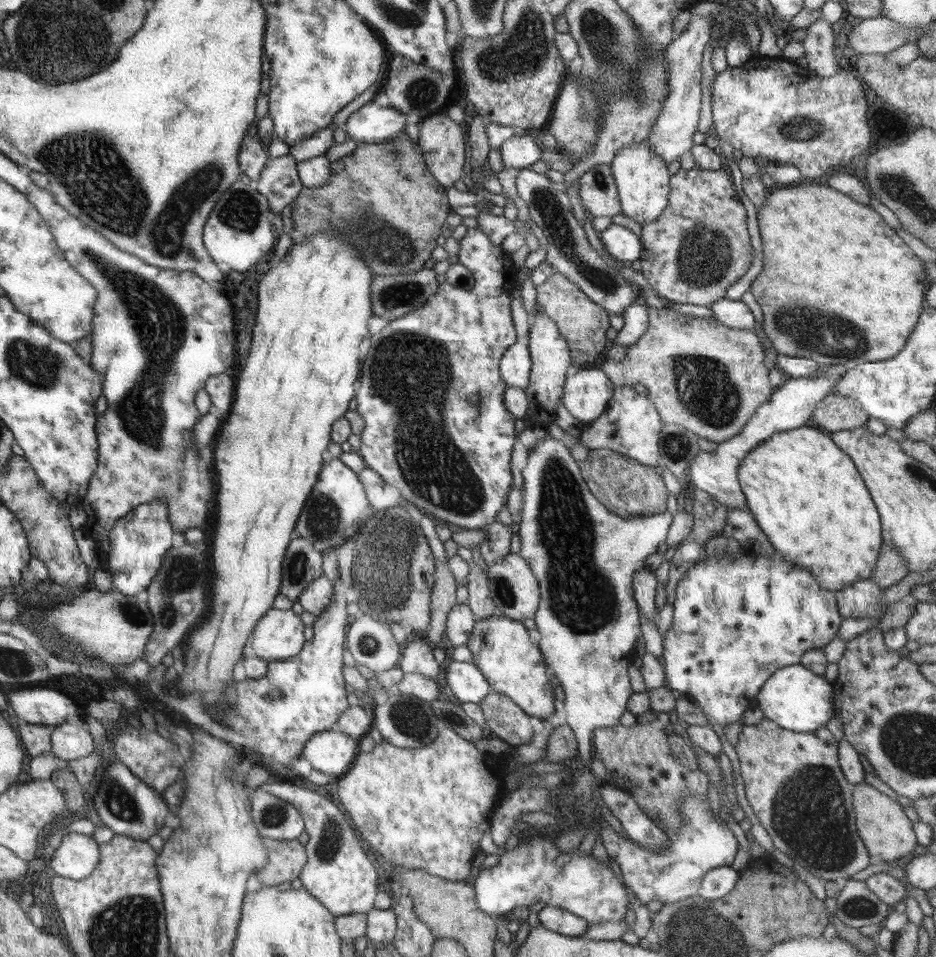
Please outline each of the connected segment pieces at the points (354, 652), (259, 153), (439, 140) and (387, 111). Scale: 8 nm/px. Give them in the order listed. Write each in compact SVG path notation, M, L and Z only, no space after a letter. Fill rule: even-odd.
M362 613L348 632L348 650L358 664L375 673L399 666L402 645L399 645L388 623Z
M250 128L250 132L245 136L238 159L242 172L251 178L253 183L257 182L261 178L261 172L265 170L268 152L254 128Z
M442 112L434 113L429 117L417 120L419 128L419 143L423 152L425 163L432 176L442 186L454 186L456 180L466 177L464 164L466 164L466 129L465 124L457 124Z
M368 102L350 114L346 120L346 134L356 143L381 143L404 131L413 118L392 107Z

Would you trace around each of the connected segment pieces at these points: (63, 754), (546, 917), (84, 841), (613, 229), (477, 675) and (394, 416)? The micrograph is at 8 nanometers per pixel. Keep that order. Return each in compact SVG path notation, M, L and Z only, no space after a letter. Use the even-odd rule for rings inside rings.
M64 722L50 727L51 752L62 760L76 760L94 752L95 739L86 725L76 726Z
M550 906L538 910L538 920L541 926L552 932L571 937L583 936L589 925L589 922L567 910Z
M68 832L62 838L60 846L53 850L50 866L58 876L72 880L84 880L96 868L99 863L99 856L99 844L93 836Z
M612 224L606 230L598 232L598 236L602 240L604 248L608 250L608 254L619 263L626 262L626 260L634 262L640 258L641 240L630 229Z
M450 662L446 670L446 682L460 702L479 704L493 691L486 677L473 662Z
M467 227L466 234L459 242L458 262L472 272L476 284L467 290L442 284L438 288L438 292L424 306L402 316L402 318L390 321L382 332L370 337L362 362L360 388L358 388L356 396L358 405L355 411L364 419L364 430L360 434L361 445L356 449L356 452L363 458L364 464L378 472L389 489L398 488L402 498L427 513L433 514L436 518L444 520L452 528L461 530L479 529L481 526L495 521L494 516L500 510L500 506L506 502L506 494L510 492L510 486L512 486L510 452L512 452L512 446L516 440L516 432L514 432L514 416L506 410L503 401L507 385L500 377L498 370L504 352L516 342L512 311L510 311L510 296L508 296L508 288L506 288L506 282L508 282L508 286L511 286L510 278L514 278L516 274L514 274L515 266L512 266L512 260L502 252L500 246L494 246L490 237L479 227Z

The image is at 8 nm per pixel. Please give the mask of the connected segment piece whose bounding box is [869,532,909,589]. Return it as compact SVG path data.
M883 535L883 541L879 550L878 562L874 572L869 576L880 588L885 589L899 582L909 573L906 568L902 553L895 544L892 544Z

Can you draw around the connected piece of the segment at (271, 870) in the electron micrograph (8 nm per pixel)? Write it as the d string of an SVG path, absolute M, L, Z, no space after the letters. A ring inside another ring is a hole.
M264 837L262 841L267 850L267 866L257 871L257 878L262 884L279 885L301 875L306 864L306 852L300 842Z

